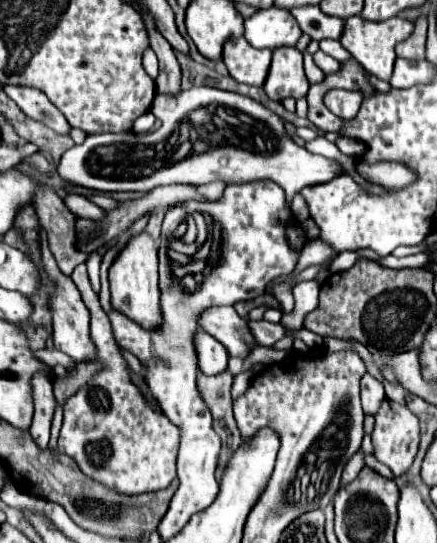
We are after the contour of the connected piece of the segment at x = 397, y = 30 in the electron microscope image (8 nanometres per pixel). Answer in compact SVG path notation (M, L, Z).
M352 16L346 20L344 26L344 34L340 38L340 44L344 44L344 48L378 80L388 82L392 78L392 70L394 70L394 62L396 62L396 44L404 42L406 38L410 38L410 34L414 32L414 24L412 22L404 22L402 18L390 18L384 22L368 22L362 20L360 16Z

